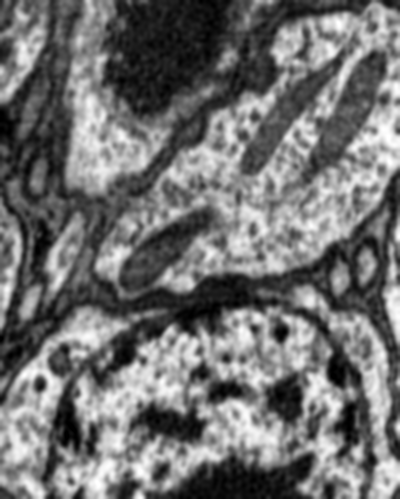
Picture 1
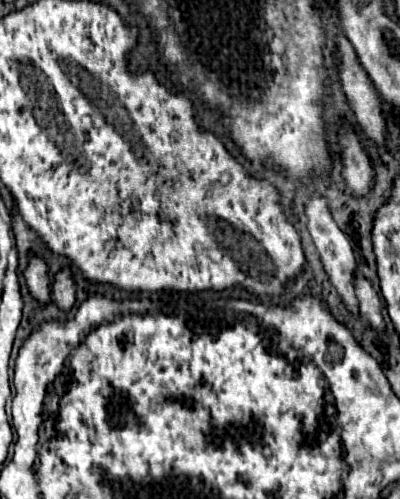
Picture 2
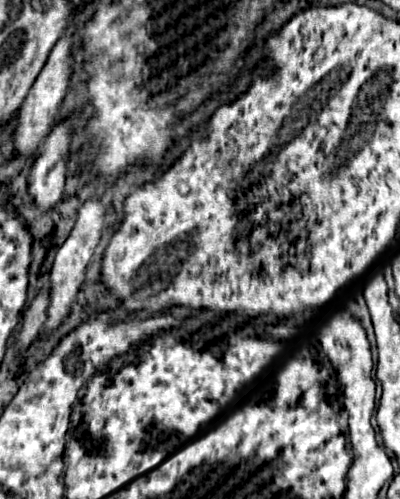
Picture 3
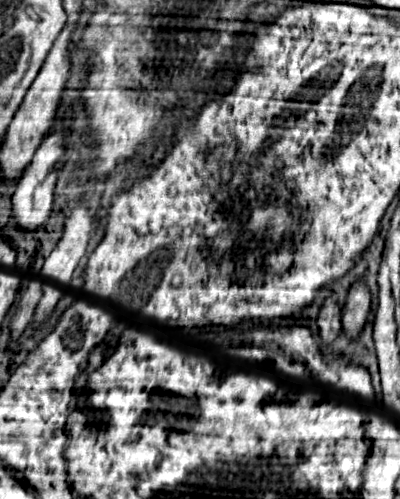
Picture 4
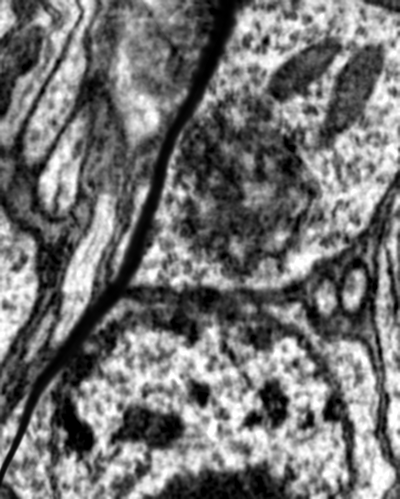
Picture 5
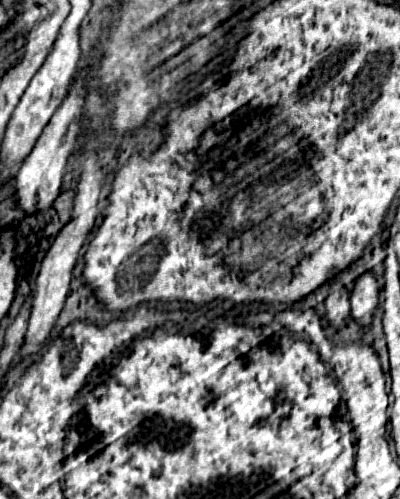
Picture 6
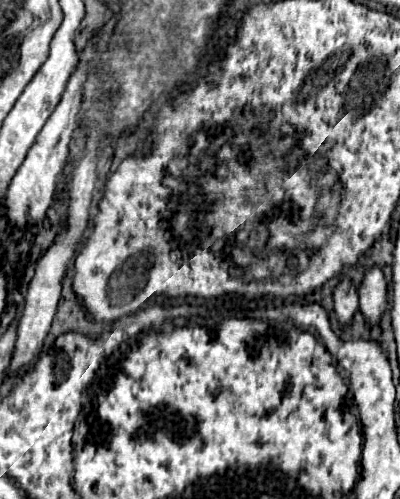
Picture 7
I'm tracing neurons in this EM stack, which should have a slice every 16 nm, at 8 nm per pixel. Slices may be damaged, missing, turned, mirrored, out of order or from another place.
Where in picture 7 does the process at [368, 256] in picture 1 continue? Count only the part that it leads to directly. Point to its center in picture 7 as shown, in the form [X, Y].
[373, 291]

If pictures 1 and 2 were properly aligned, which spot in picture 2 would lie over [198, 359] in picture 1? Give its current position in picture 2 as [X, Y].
[206, 368]

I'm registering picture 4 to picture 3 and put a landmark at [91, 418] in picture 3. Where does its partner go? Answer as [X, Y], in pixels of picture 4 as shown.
[93, 391]

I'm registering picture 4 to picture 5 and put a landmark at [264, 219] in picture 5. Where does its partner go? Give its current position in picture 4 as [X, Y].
[270, 240]

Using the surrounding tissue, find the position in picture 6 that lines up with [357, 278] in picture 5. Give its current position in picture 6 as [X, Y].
[366, 282]

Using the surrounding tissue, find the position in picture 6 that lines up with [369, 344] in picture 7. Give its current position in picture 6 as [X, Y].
[361, 352]

